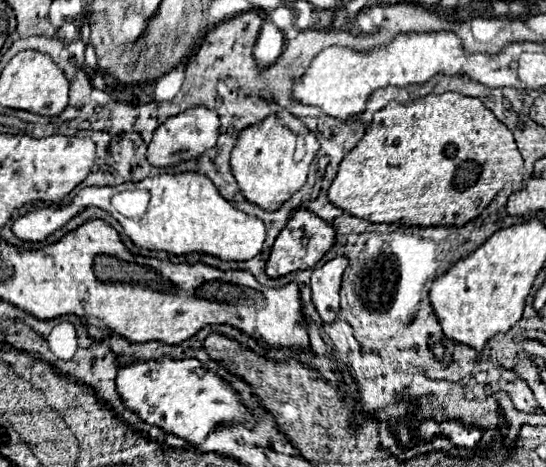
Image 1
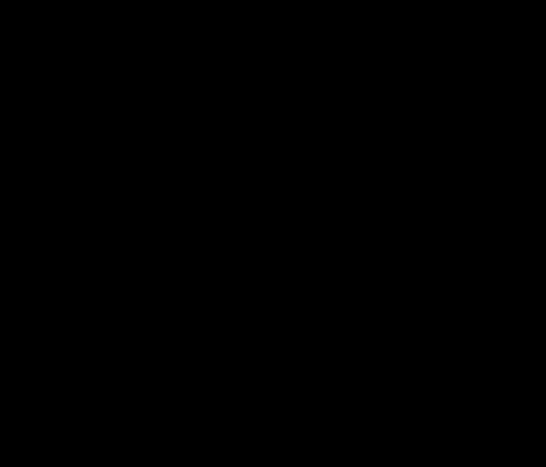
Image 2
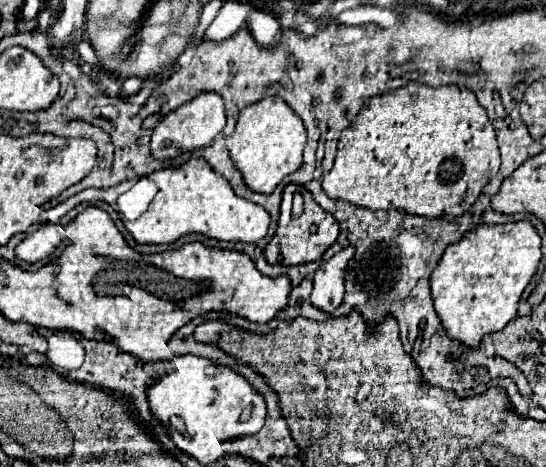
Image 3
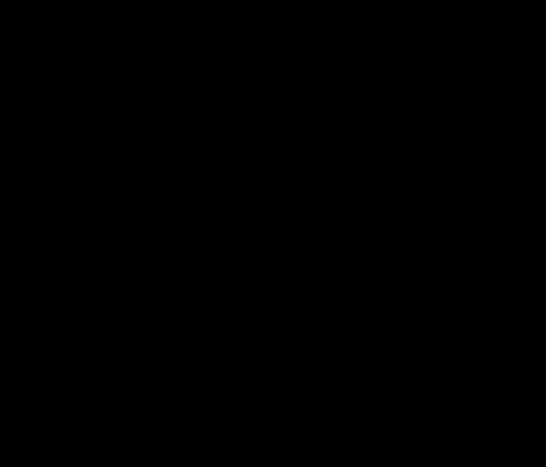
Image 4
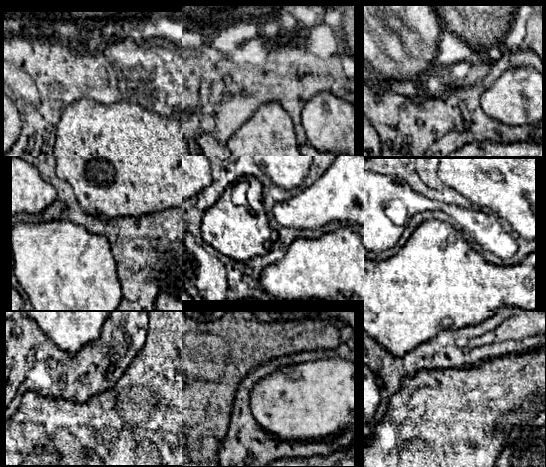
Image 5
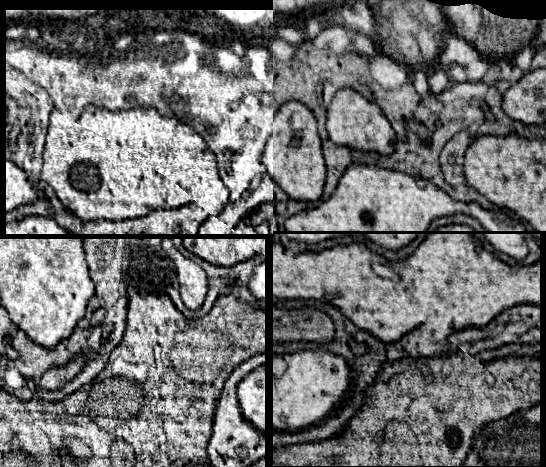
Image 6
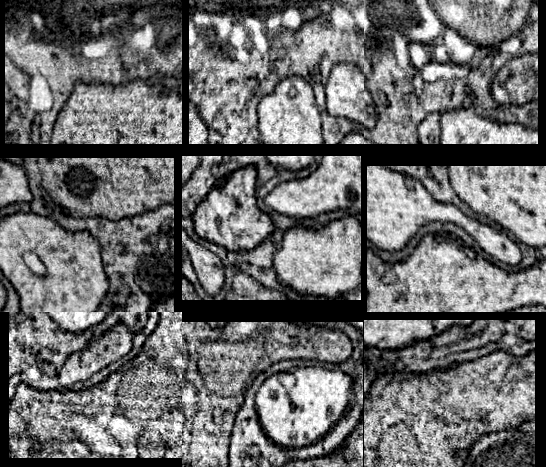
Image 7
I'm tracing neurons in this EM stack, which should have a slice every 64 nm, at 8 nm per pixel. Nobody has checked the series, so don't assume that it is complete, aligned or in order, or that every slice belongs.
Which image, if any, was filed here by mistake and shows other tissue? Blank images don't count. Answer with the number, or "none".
none

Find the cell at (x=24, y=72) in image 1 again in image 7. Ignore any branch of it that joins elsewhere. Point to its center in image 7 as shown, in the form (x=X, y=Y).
(x=522, y=79)

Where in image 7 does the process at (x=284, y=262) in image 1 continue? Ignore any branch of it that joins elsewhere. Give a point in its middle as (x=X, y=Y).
(x=227, y=216)

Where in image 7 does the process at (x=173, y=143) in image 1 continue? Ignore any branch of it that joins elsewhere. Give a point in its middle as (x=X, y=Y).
(x=349, y=94)

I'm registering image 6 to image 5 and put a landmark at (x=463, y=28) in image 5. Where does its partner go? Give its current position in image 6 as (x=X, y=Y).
(x=479, y=26)

